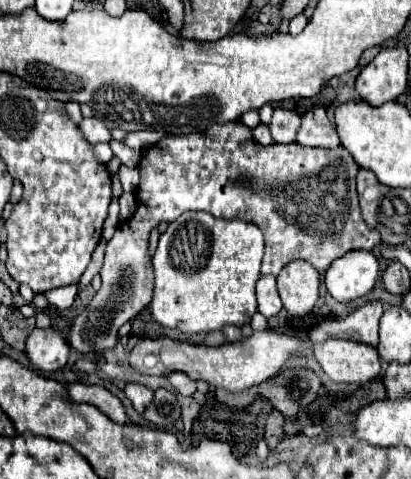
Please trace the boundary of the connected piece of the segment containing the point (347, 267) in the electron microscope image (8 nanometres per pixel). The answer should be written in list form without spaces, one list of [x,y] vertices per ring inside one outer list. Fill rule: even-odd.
[[[349,251],[325,271],[325,285],[333,299],[347,303],[367,295],[381,275],[381,263],[371,251]]]

